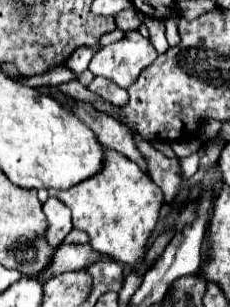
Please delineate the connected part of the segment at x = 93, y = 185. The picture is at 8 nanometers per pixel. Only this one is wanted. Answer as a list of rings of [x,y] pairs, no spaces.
[[[105,148],[103,170],[97,176],[83,180],[69,190],[51,188],[49,196],[59,198],[71,208],[73,226],[89,234],[89,242],[99,254],[109,256],[111,260],[123,264],[137,274],[145,274],[151,268],[145,262],[145,254],[149,238],[159,220],[163,192],[159,192],[159,186],[153,184],[147,174],[139,172],[139,166],[135,166],[123,154]]]

